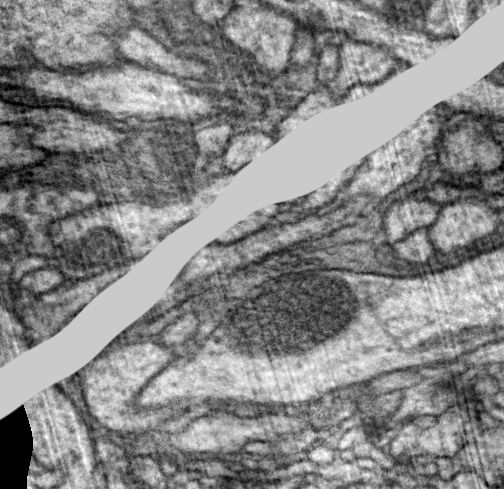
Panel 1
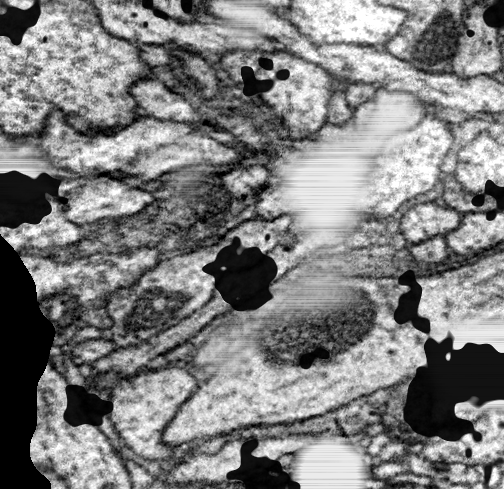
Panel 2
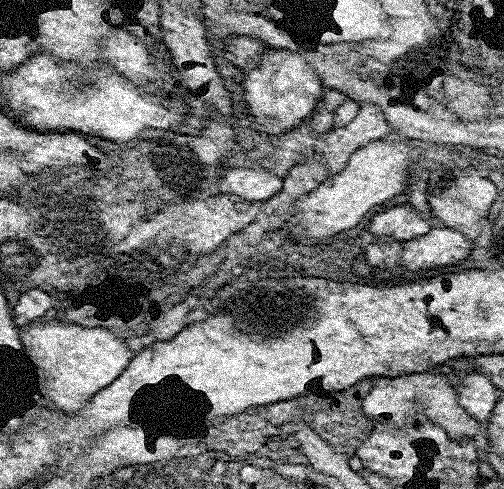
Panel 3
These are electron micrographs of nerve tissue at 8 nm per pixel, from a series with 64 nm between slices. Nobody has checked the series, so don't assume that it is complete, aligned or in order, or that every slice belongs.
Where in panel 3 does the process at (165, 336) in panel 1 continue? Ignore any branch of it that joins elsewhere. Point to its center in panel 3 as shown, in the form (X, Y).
(171, 322)

